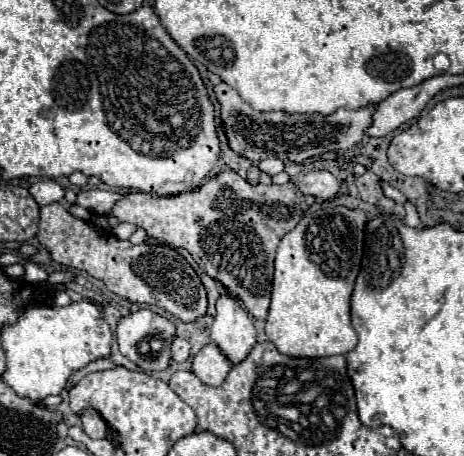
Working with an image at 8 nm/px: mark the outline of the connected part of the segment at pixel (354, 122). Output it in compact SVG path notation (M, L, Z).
M220 82L214 86L216 100L220 104L220 120L224 124L224 134L228 146L234 154L250 160L252 164L280 158L284 162L302 164L308 158L322 156L324 152L342 152L350 150L362 142L366 130L372 126L372 116L378 104L368 104L358 110L338 108L334 114L286 114L286 112L258 112L246 100L238 96L234 88Z

